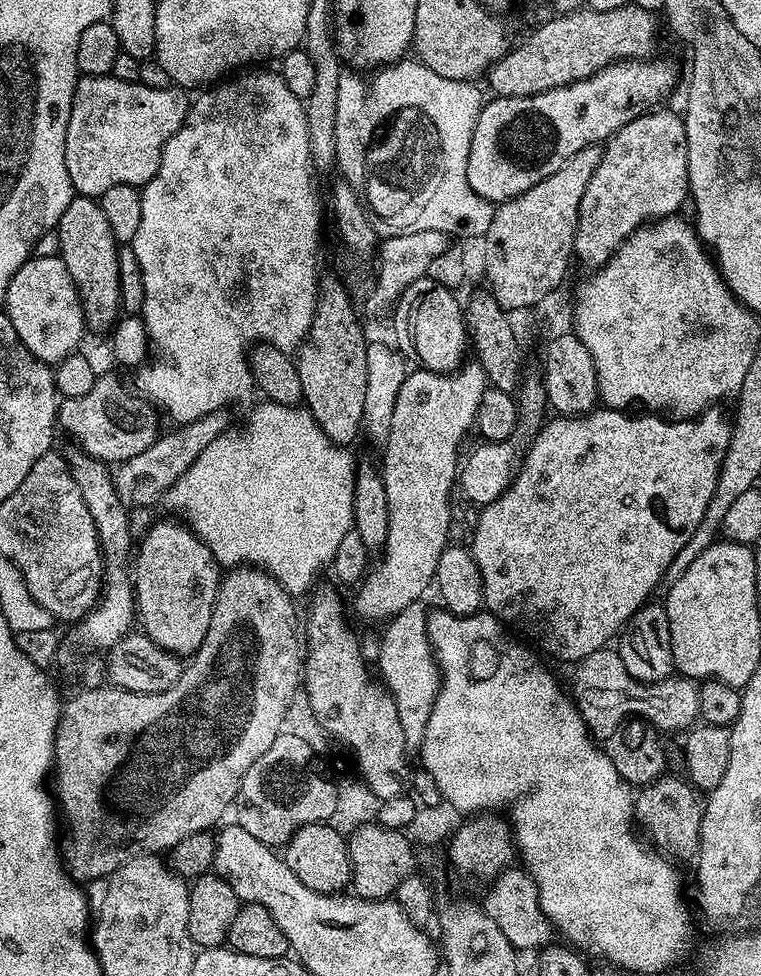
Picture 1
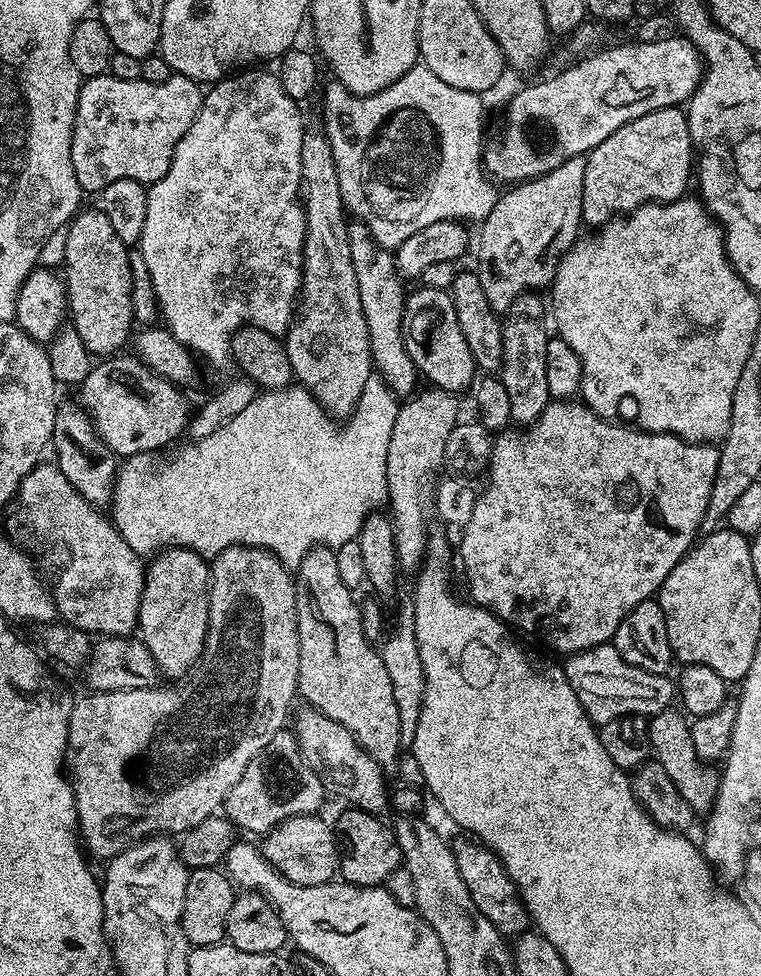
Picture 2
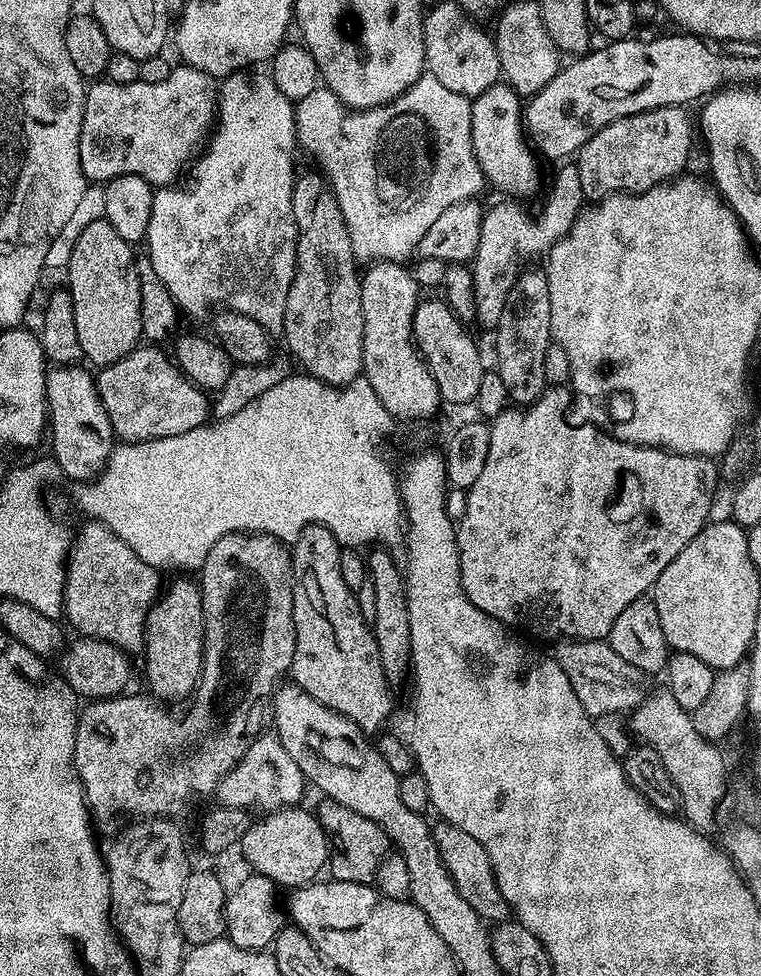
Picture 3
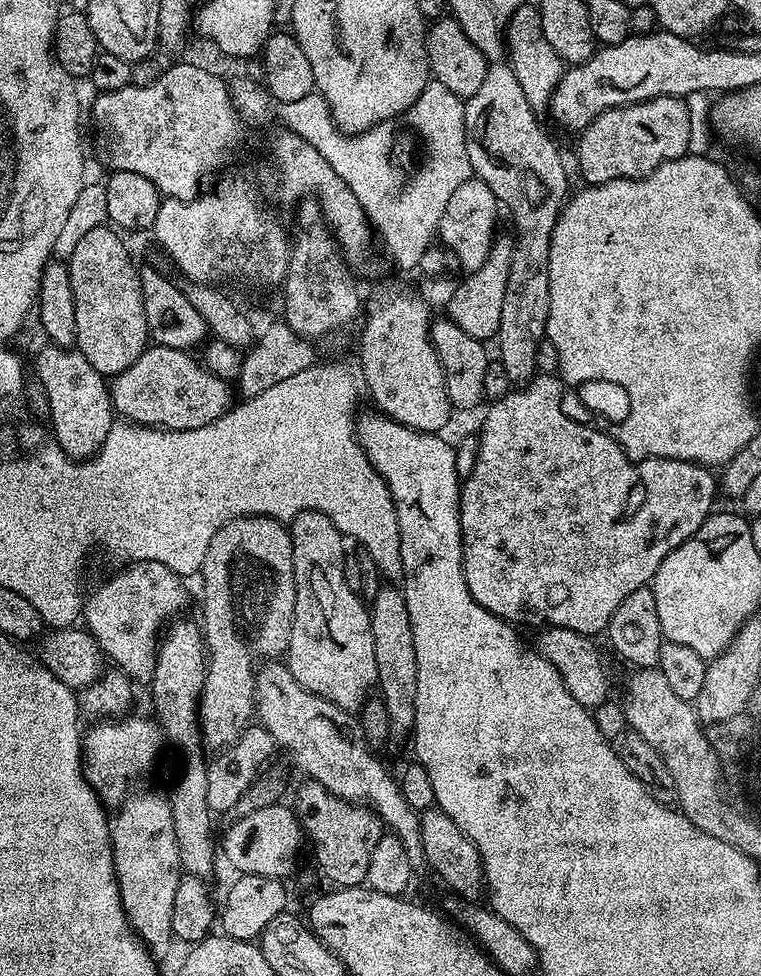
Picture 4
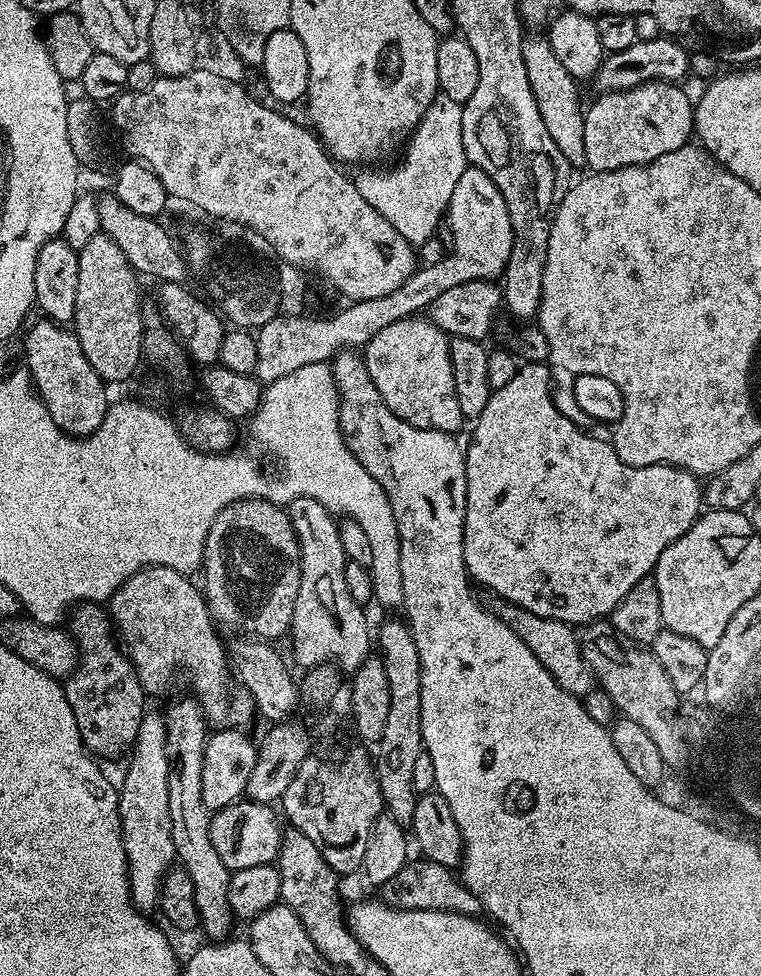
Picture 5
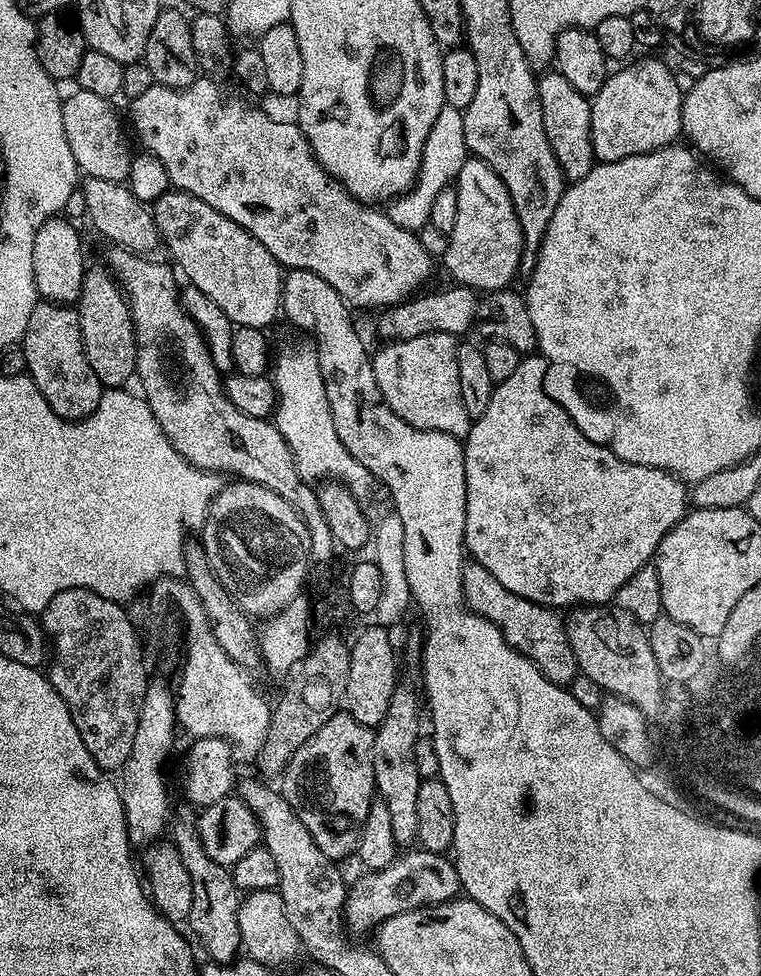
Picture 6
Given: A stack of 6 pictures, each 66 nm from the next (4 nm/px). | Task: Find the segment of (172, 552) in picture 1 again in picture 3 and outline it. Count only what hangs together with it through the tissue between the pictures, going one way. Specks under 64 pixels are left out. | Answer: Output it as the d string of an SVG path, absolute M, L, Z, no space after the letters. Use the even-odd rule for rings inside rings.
M195 579L176 580L157 596L146 618L143 656L147 691L155 699L187 701L196 691L204 665L204 611L200 586Z

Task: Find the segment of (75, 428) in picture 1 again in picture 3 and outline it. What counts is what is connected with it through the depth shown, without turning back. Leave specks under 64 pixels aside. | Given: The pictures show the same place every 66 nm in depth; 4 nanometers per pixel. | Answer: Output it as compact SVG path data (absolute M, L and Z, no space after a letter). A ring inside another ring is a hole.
M137 346L95 373L96 389L106 406L113 433L121 441L161 440L203 428L210 420L210 396L185 376L160 346Z

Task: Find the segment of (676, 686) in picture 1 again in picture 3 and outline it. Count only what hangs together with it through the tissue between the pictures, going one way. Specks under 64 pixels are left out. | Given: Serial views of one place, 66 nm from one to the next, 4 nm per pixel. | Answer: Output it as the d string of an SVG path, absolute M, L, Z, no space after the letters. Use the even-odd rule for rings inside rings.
M564 638L555 648L562 670L566 670L566 678L570 678L570 686L574 686L574 694L578 694L578 702L582 702L589 716L595 718L611 712L631 713L649 695L649 677L645 672L638 670L638 666L630 666L626 658L618 658L618 654L604 640Z

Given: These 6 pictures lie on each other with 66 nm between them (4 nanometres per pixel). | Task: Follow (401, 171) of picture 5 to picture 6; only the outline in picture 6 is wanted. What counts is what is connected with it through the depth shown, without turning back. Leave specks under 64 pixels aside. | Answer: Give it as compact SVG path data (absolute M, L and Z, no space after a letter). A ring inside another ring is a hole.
M445 106L438 114L438 118L434 118L434 126L430 126L430 134L422 150L420 171L416 174L416 183L403 196L395 197L387 205L387 216L398 226L419 233L420 227L429 223L431 206L435 198L455 181L456 176L462 170L464 161L469 159L469 156L464 133L464 113L461 109Z

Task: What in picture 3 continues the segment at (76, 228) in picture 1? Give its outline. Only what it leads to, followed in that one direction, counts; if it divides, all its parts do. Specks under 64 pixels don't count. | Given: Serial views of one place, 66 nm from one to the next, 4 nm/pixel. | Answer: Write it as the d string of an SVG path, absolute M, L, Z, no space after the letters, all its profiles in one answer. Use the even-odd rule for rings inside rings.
M108 220L90 224L80 234L66 269L67 291L74 302L74 322L85 359L101 368L113 364L139 345L141 330L141 286L138 283L133 245L118 236Z

